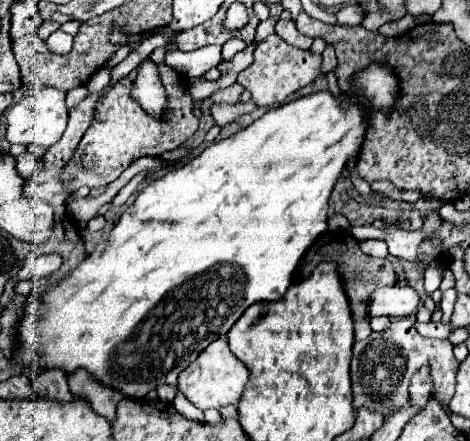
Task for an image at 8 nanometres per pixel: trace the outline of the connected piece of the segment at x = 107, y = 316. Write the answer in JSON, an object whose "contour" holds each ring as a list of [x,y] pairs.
{"contour":[[[370,62],[368,66],[358,70],[352,76],[350,86],[354,94],[348,94],[348,92],[332,94],[330,90],[322,90],[322,92],[314,92],[298,100],[286,102],[282,106],[268,108],[268,112],[262,118],[258,118],[244,130],[236,132],[234,136],[226,140],[210,144],[200,156],[186,162],[182,168],[168,170],[164,176],[148,184],[140,192],[140,196],[134,200],[134,204],[122,212],[118,224],[110,232],[110,238],[104,250],[94,250],[92,254],[88,254],[88,258],[64,278],[64,282],[50,288],[42,298],[38,298],[38,294],[30,298],[30,302],[44,302],[44,310],[36,310],[36,306],[28,310],[28,318],[24,318],[22,328],[20,328],[24,350],[18,354],[18,360],[22,364],[34,364],[38,368],[62,368],[66,374],[70,374],[76,368],[86,368],[90,374],[98,374],[98,380],[106,382],[112,388],[118,388],[122,394],[130,398],[144,398],[150,390],[156,388],[156,384],[176,384],[178,374],[188,364],[192,364],[196,356],[210,342],[222,338],[250,304],[262,302],[262,300],[266,302],[280,300],[286,294],[286,290],[294,284],[298,264],[302,256],[306,254],[306,250],[328,230],[330,194],[336,182],[340,180],[342,170],[348,166],[352,158],[358,156],[364,144],[364,136],[366,136],[368,120],[370,120],[368,116],[374,112],[390,114],[394,110],[396,100],[400,98],[400,78],[392,70],[392,66],[384,62]]]}

